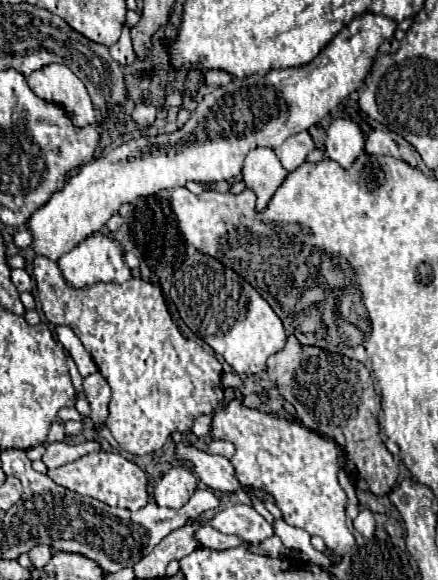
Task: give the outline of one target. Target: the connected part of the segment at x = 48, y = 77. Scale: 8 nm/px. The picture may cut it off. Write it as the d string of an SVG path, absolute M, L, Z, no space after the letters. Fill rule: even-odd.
M48 64L32 72L26 80L34 94L62 104L76 126L88 126L96 122L96 112L84 82L66 64Z

